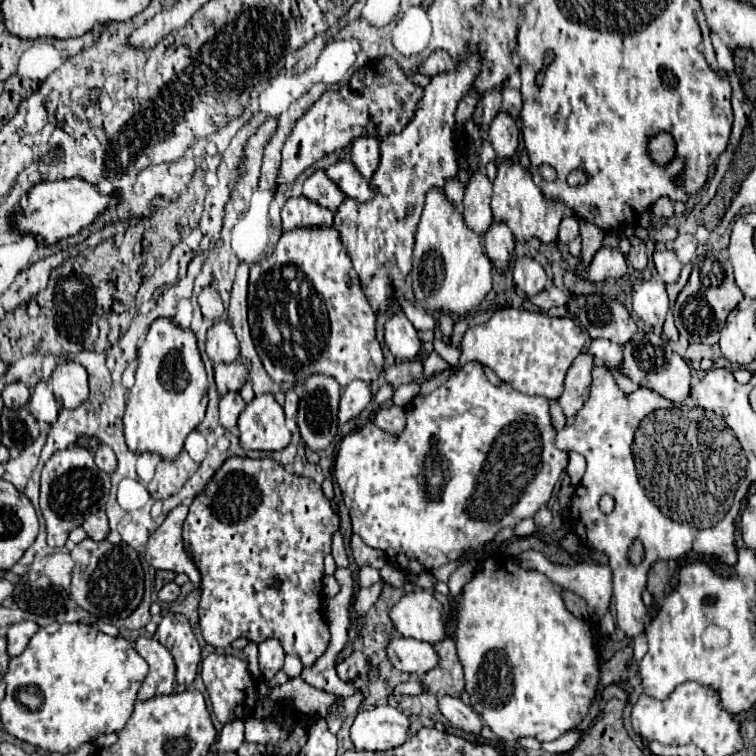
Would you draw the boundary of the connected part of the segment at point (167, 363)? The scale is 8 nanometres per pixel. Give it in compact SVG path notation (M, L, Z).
M157 318L139 350L135 384L127 392L127 410L123 416L125 440L133 452L153 452L161 458L173 460L183 448L183 442L191 430L199 426L207 408L207 374L197 348L197 338L191 328L181 328L173 318Z

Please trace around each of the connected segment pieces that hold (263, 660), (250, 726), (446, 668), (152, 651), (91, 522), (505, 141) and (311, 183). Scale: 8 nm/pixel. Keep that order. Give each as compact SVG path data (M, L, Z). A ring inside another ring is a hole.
M269 638L259 644L259 668L265 680L271 680L283 668L283 658L285 652L277 640Z
M251 718L245 722L245 740L247 742L257 742L257 744L267 744L269 742L269 730L263 720Z
M445 638L437 642L435 648L441 656L441 664L425 674L423 684L429 688L431 694L459 696L465 682L463 682L463 666L459 662L455 648L455 638Z
M139 636L135 650L149 664L149 674L139 688L139 700L149 700L159 694L171 694L175 684L175 662L171 652L157 640Z
M97 512L97 514L91 514L85 522L83 522L83 530L87 532L89 538L101 542L107 538L109 534L109 522L107 522L107 516L105 512Z
M499 112L489 128L489 138L499 158L511 158L519 146L517 122L507 112Z
M317 170L313 176L309 176L303 184L303 196L317 202L319 206L335 212L339 208L339 204L345 200L343 192L337 188L337 184L333 184L325 170Z

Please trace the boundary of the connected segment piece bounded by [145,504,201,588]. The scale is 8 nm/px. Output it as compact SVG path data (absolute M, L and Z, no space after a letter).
M181 504L167 514L165 522L149 536L145 558L155 570L185 572L191 578L193 586L199 588L201 576L193 560L189 560L189 556L185 554L183 540L181 540L181 526L187 516L187 510L189 508Z

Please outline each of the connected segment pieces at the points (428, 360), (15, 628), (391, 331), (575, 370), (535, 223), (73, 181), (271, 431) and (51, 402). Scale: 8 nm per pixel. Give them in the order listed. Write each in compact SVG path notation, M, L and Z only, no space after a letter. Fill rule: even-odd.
M431 352L429 356L425 356L423 368L425 368L425 376L427 376L427 378L431 378L431 376L435 376L435 374L441 374L441 372L445 372L445 370L453 370L453 366L447 364L437 352Z
M19 622L19 624L13 624L7 632L7 652L9 656L19 656L23 652L23 648L27 646L29 638L39 630L39 624L35 622Z
M397 308L385 324L385 344L389 346L389 350L397 360L405 360L405 362L415 360L423 350L417 330L407 320L401 308Z
M581 352L567 370L563 382L563 394L557 398L567 418L575 416L587 402L591 386L591 370L593 370L593 356L589 356L587 352Z
M505 160L499 168L497 168L497 178L493 182L493 196L491 196L491 208L493 208L493 222L503 222L509 226L509 230L513 232L515 240L531 240L537 238L545 244L555 242L557 240L557 230L559 230L559 222L565 216L573 216L571 208L567 208L561 202L553 202L547 200L543 196L543 192L535 186L535 182L531 180L529 170L525 170L519 162L515 160Z
M67 178L67 180L55 180L55 182L41 182L29 192L29 206L15 214L11 218L13 226L19 232L25 234L35 234L39 242L45 244L55 244L67 236L77 234L81 228L89 226L97 216L101 216L107 208L117 206L119 194L103 194L99 188L83 178Z
M273 394L255 396L239 416L241 446L245 450L283 450L291 442L283 408Z
M39 382L35 386L35 390L31 394L31 400L29 400L29 410L39 422L53 424L57 420L59 406L57 406L57 400L55 400L53 392L49 390L49 386L45 382Z

